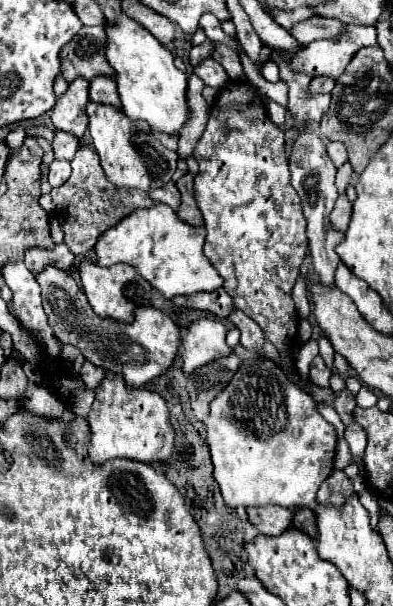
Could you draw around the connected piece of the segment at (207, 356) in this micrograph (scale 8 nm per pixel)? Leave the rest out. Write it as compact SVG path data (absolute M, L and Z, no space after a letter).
M200 318L188 324L182 334L182 372L188 376L202 364L216 360L218 356L226 356L232 350L226 344L226 326L218 320Z

